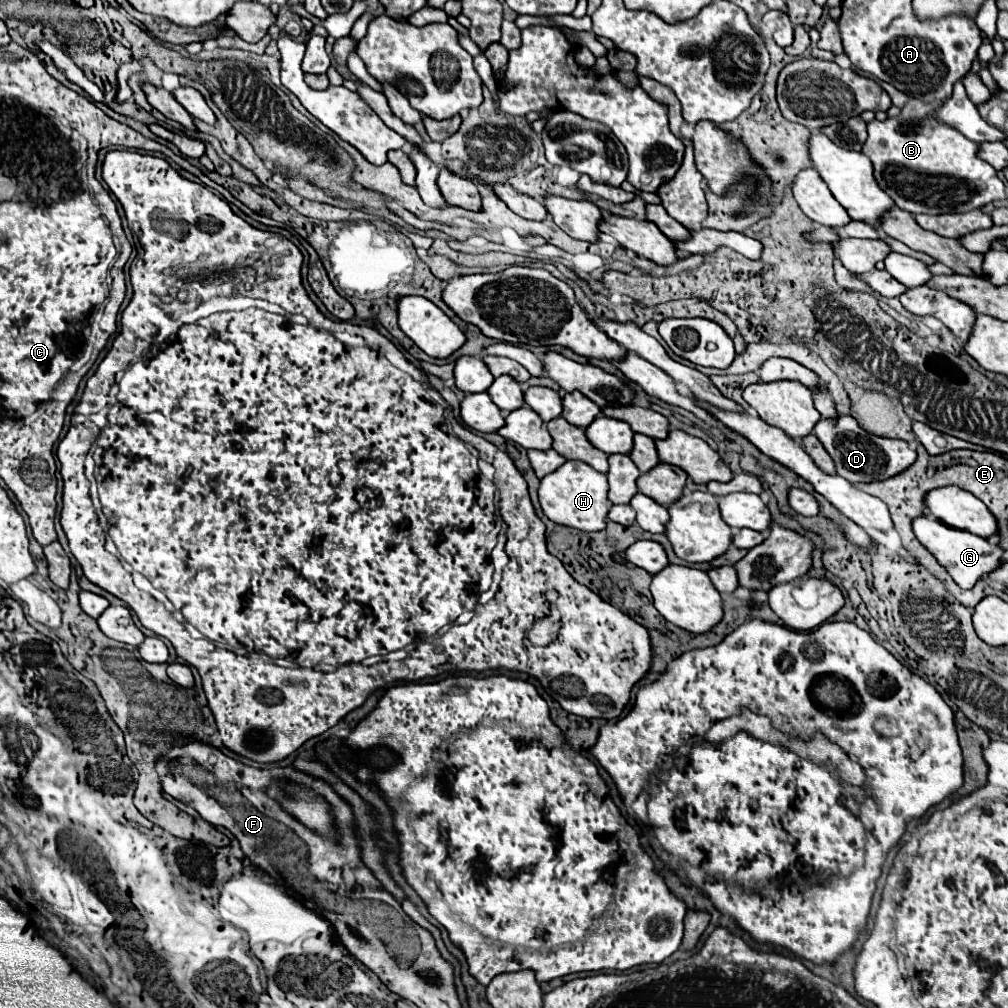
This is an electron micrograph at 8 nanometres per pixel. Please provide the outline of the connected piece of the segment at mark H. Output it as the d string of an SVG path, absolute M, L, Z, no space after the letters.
M566 461L560 469L546 475L540 481L540 505L544 515L558 523L580 531L602 531L606 529L608 521L608 485L606 475L598 473L586 463L580 461Z

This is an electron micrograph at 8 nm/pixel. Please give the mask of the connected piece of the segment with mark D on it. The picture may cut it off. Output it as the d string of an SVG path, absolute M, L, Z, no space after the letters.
M842 415L838 421L834 421L834 427L826 425L826 421L818 421L814 431L826 447L828 455L834 459L836 473L850 483L872 483L890 479L906 471L916 461L916 451L912 451L906 441L870 437L864 429L858 427L858 423L850 415Z

